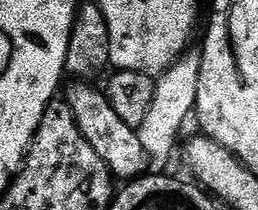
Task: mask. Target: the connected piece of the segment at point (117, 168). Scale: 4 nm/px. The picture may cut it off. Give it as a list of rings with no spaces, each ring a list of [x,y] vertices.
[[[73,80],[70,83],[67,101],[71,112],[75,112],[79,130],[83,132],[83,136],[87,136],[87,142],[91,144],[91,148],[99,152],[99,156],[107,164],[109,173],[117,180],[142,177],[148,171],[148,157],[144,152],[138,131],[132,126],[123,124],[123,120],[119,120],[115,108],[111,108],[104,89],[96,90],[93,84],[85,80]]]

